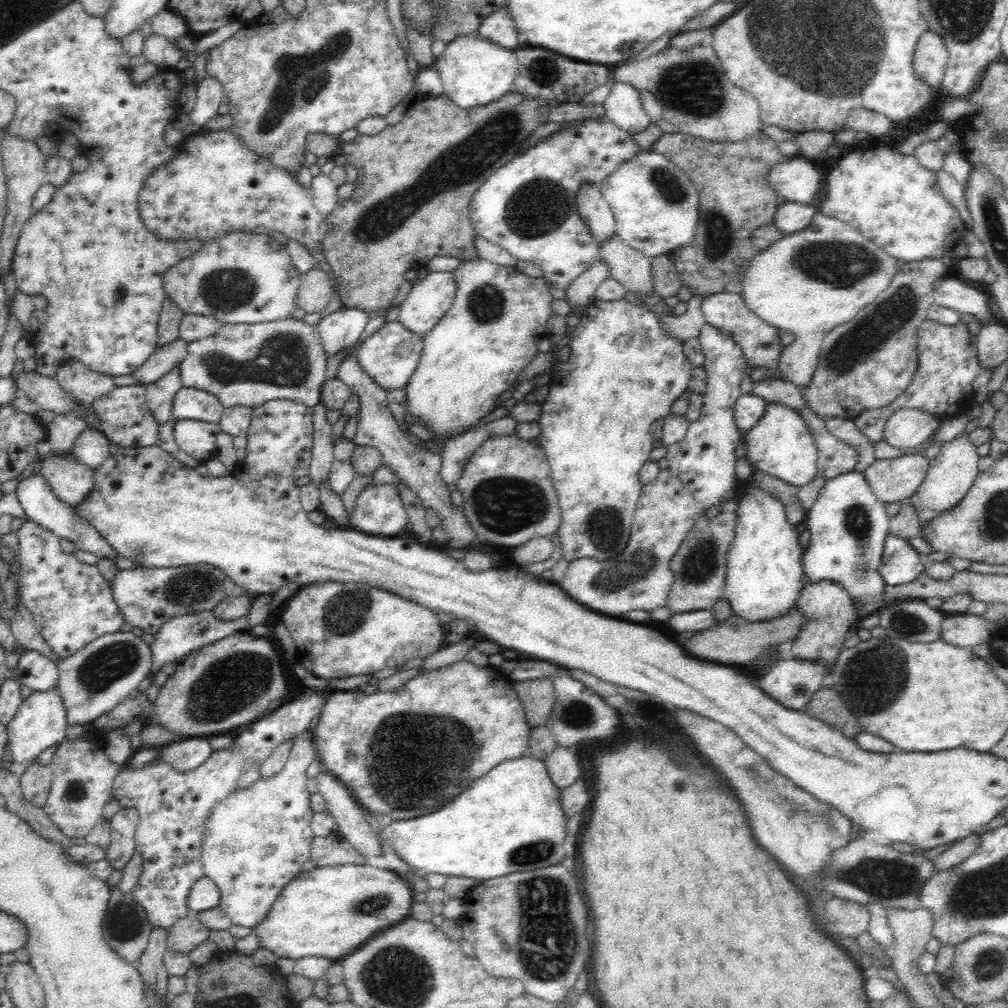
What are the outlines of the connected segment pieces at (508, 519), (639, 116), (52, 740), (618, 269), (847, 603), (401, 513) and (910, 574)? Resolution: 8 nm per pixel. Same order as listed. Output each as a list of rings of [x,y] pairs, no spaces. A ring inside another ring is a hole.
[[[491,434],[465,460],[454,486],[462,497],[461,511],[475,538],[512,548],[532,538],[549,536],[560,526],[561,508],[544,451],[533,440],[512,434]]]
[[[625,82],[611,83],[603,102],[604,119],[628,133],[644,130],[650,119],[644,112],[640,90]]]
[[[58,686],[46,692],[33,691],[28,698],[23,700],[16,715],[7,725],[9,750],[6,761],[10,764],[14,762],[29,764],[37,760],[45,749],[57,745],[67,736],[67,729],[70,725],[64,700]]]
[[[616,234],[604,242],[596,238],[596,242],[600,248],[597,260],[608,267],[610,279],[638,298],[654,291],[650,257],[626,245]]]
[[[834,579],[808,582],[801,589],[795,604],[804,611],[804,628],[792,644],[792,654],[800,659],[826,661],[828,670],[835,663],[844,639],[854,628],[854,610],[851,608],[852,595]]]
[[[396,484],[367,487],[356,497],[349,524],[369,535],[396,537],[409,526]]]
[[[890,531],[885,534],[883,542],[883,551],[880,559],[879,575],[887,586],[899,585],[912,582],[925,568],[920,559],[918,559],[918,552],[905,539],[898,538],[892,535]]]

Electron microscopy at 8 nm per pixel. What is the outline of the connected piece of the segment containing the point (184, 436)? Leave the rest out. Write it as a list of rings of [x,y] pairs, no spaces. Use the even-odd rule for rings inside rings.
[[[175,419],[173,435],[180,450],[199,462],[208,460],[216,453],[216,436],[221,432],[219,423],[203,420]]]

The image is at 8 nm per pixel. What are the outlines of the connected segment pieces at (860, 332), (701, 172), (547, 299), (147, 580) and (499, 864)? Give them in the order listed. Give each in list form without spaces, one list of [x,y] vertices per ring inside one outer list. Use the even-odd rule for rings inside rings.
[[[941,260],[906,262],[894,276],[892,283],[872,304],[865,306],[852,320],[833,328],[823,341],[816,368],[808,384],[801,388],[804,406],[820,420],[841,418],[854,420],[862,412],[884,408],[904,394],[918,368],[917,330],[928,319],[928,310],[934,304],[934,281],[945,278],[948,266]]]
[[[758,132],[752,138],[742,142],[706,142],[694,136],[682,133],[662,133],[651,148],[680,167],[699,192],[699,218],[693,240],[676,248],[670,253],[679,278],[683,285],[690,288],[691,294],[702,298],[719,292],[740,293],[750,261],[761,251],[752,245],[750,238],[758,227],[773,223],[779,203],[776,201],[776,189],[766,180],[768,172],[791,158],[780,151],[780,144],[764,132]]]
[[[478,258],[465,261],[465,263],[462,263],[454,272],[457,283],[456,298],[452,306],[444,313],[444,316],[442,316],[427,333],[423,334],[423,352],[418,362],[418,368],[416,368],[414,374],[410,376],[410,380],[406,386],[408,412],[421,418],[428,430],[432,430],[435,435],[448,434],[448,432],[459,432],[460,434],[460,432],[466,430],[470,424],[474,424],[474,422],[477,422],[482,416],[488,414],[488,412],[495,408],[494,402],[498,396],[512,386],[522,368],[528,366],[533,358],[537,356],[537,346],[545,338],[546,321],[549,316],[553,314],[551,302],[554,298],[549,292],[550,289],[546,286],[547,280],[544,278],[530,278],[530,276],[518,272],[516,267],[502,267],[498,266],[498,264],[492,264],[487,260]]]
[[[196,563],[180,567],[135,568],[116,571],[111,581],[113,597],[120,614],[130,626],[142,628],[145,634],[155,635],[166,620],[186,614],[206,612],[234,596],[245,596],[253,601],[258,594],[240,588],[224,570],[208,563]]]
[[[529,755],[504,760],[492,772],[478,778],[460,796],[444,808],[408,820],[393,820],[382,828],[381,837],[398,856],[423,874],[466,876],[479,881],[493,879],[514,871],[533,871],[560,862],[564,857],[562,842],[566,835],[566,817],[560,808],[560,790],[552,784],[546,764]]]

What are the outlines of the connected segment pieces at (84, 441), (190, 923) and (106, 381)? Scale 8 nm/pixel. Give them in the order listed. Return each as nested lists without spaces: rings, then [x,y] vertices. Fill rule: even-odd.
[[[98,429],[80,432],[72,448],[73,457],[91,469],[98,468],[110,457],[111,440]]]
[[[191,913],[182,920],[178,920],[170,930],[168,930],[168,940],[166,945],[168,949],[182,951],[185,953],[192,952],[200,946],[213,945],[210,940],[211,928],[204,926],[197,913]]]
[[[74,361],[66,362],[60,368],[56,380],[70,396],[88,406],[108,396],[108,392],[117,386],[111,376],[90,370],[85,364]]]

